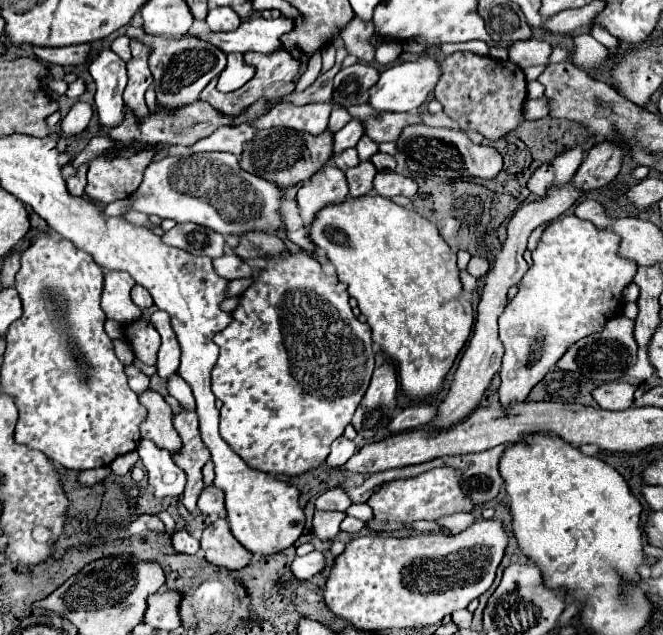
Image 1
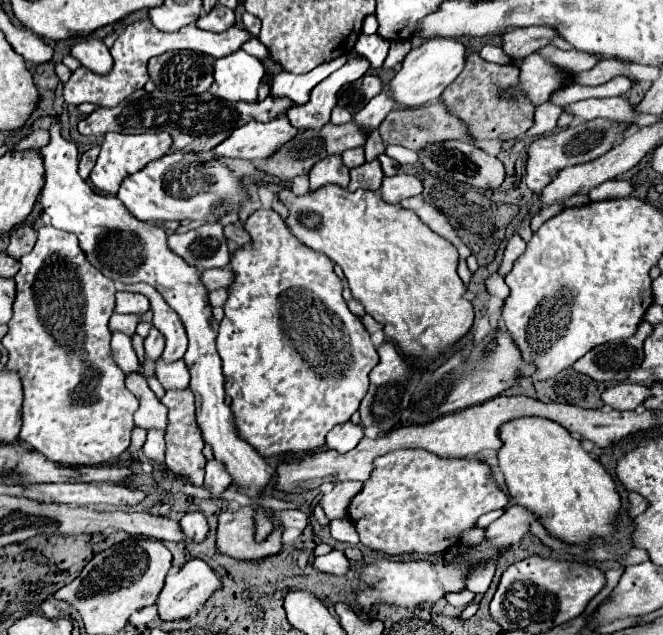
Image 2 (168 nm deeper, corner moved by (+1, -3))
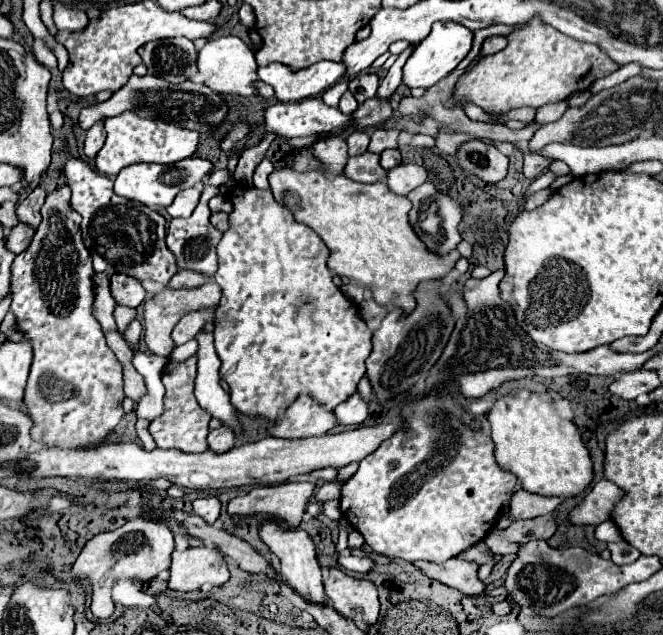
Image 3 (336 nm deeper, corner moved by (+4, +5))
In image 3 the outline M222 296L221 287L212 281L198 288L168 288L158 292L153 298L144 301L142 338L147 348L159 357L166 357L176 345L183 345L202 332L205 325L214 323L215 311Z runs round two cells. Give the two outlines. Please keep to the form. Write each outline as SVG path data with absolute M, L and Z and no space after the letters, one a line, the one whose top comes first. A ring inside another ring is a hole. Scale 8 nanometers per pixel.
M212 281L208 284L202 284L198 288L168 288L158 292L153 298L144 301L145 310L142 320L142 338L147 344L147 348L153 354L159 357L166 357L175 348L172 340L172 331L178 320L182 318L186 312L192 310L200 310L214 305L218 305L222 296L221 287Z
M218 305L200 310L192 310L183 314L182 318L178 320L175 328L172 331L172 340L176 345L183 345L189 340L195 338L198 332L202 332L205 325L214 323L215 311Z

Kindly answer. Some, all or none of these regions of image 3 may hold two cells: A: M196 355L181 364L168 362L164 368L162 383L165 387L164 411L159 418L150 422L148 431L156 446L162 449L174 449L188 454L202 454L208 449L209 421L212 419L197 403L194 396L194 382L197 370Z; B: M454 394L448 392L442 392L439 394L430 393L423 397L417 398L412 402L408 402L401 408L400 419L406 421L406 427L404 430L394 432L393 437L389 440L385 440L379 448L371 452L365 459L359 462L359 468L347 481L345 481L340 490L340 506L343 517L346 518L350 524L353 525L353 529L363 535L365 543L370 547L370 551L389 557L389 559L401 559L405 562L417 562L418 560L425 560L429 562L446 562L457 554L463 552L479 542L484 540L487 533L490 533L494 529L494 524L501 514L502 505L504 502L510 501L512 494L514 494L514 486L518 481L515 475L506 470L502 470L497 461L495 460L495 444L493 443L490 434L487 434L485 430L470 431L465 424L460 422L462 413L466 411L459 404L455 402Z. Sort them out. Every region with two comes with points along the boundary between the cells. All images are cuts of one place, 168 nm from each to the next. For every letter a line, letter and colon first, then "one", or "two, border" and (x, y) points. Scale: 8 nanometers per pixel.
A: one
B: one

